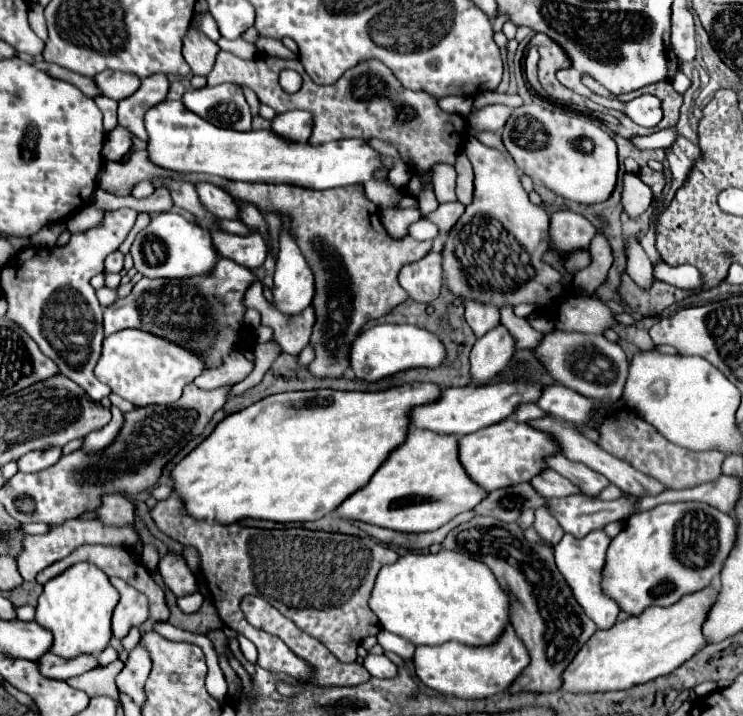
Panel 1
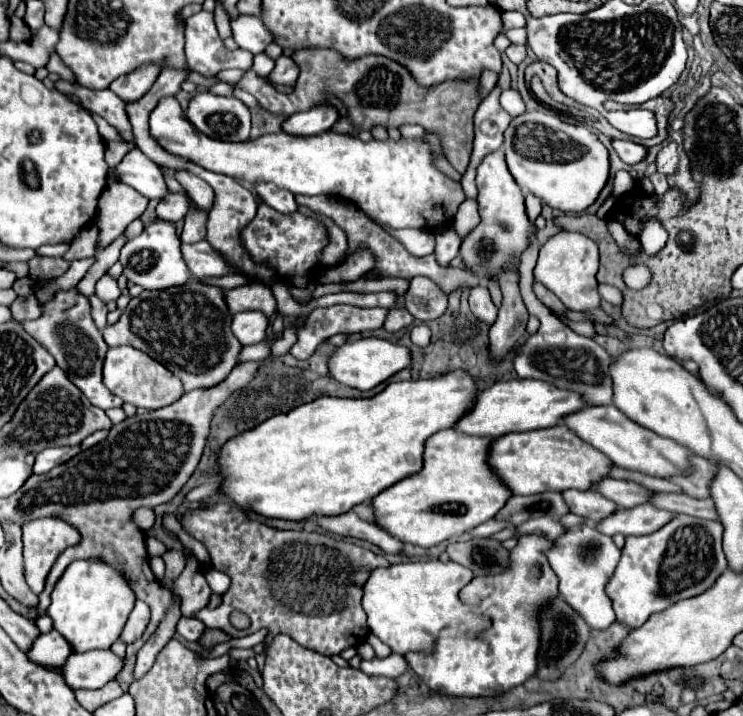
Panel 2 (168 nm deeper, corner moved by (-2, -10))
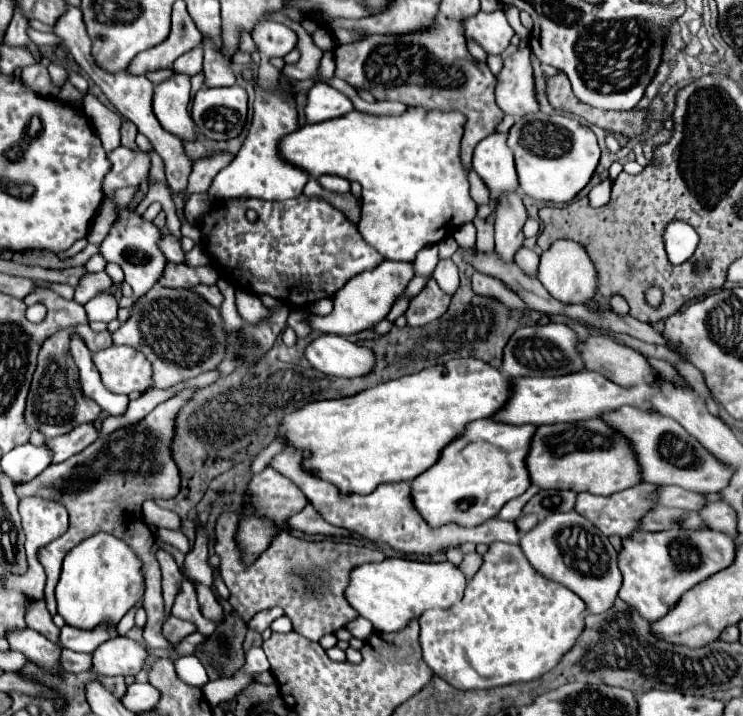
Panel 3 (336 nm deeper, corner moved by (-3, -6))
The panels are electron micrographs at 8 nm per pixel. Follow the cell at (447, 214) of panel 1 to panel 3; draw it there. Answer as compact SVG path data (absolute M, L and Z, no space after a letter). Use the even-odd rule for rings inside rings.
M445 259L445 261L439 261L439 265L435 267L433 271L433 279L437 281L437 285L441 287L443 293L447 295L453 295L459 287L459 275L457 275L457 267L451 259Z

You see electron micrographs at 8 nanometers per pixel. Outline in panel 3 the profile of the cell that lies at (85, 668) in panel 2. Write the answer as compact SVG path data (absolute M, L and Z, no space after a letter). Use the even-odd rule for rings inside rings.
M129 637L105 641L93 653L93 671L97 675L137 675L149 657L149 649Z

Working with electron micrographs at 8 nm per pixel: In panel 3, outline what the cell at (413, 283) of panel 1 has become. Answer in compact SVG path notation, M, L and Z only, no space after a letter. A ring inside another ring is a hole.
M429 279L427 287L415 297L411 299L409 309L405 311L407 317L407 325L409 327L423 327L435 319L439 319L447 307L449 307L449 295L445 295L439 285L435 283L435 279Z

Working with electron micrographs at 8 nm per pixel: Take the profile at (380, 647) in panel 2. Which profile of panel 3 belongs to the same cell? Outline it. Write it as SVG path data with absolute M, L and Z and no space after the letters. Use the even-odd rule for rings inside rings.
M355 617L353 623L347 623L345 629L347 629L353 637L357 637L357 639L361 639L361 641L365 641L365 639L371 635L371 631L373 631L371 623L367 623L367 619L363 619L363 617Z

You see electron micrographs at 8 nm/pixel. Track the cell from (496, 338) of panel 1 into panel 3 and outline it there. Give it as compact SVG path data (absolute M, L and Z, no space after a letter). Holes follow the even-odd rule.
M517 191L503 195L493 209L495 229L495 251L505 259L513 261L515 251L523 245L523 223L527 221L527 209Z

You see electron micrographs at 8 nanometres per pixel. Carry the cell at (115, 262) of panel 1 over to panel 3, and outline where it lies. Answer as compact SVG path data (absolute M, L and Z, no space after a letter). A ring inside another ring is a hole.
M99 293L97 297L93 297L87 305L85 305L85 311L87 311L87 319L89 323L93 321L103 321L103 323L109 323L117 317L117 301L113 295L105 295L105 293Z

